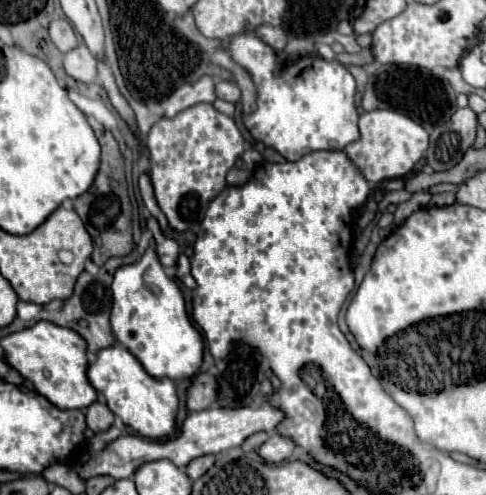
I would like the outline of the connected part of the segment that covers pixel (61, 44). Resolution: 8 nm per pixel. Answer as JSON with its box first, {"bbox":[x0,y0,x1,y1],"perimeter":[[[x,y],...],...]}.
{"bbox":[49,20,77,54],"perimeter":[[[53,20],[49,24],[49,36],[51,36],[53,44],[63,54],[67,54],[69,50],[73,50],[77,46],[77,36],[75,36],[75,32],[67,20]]]}

